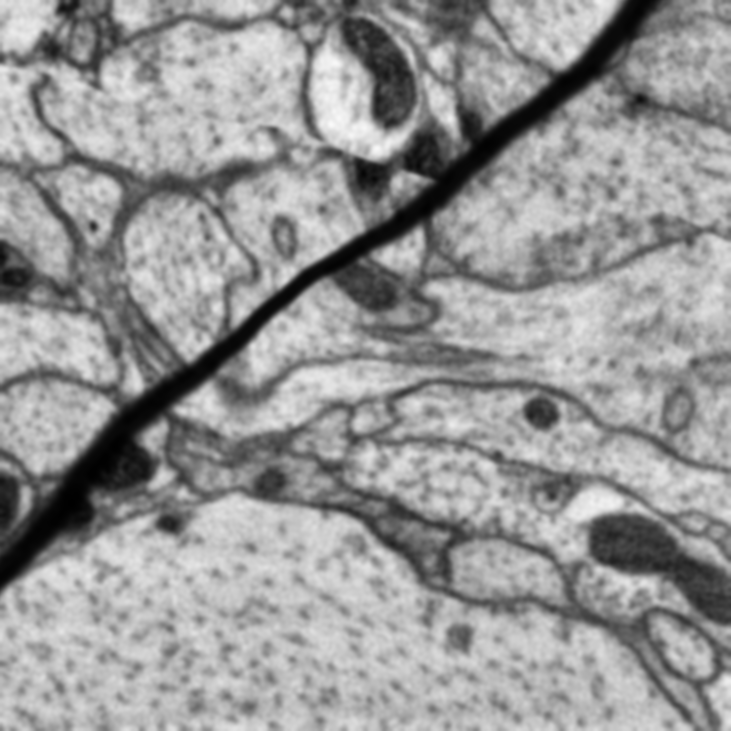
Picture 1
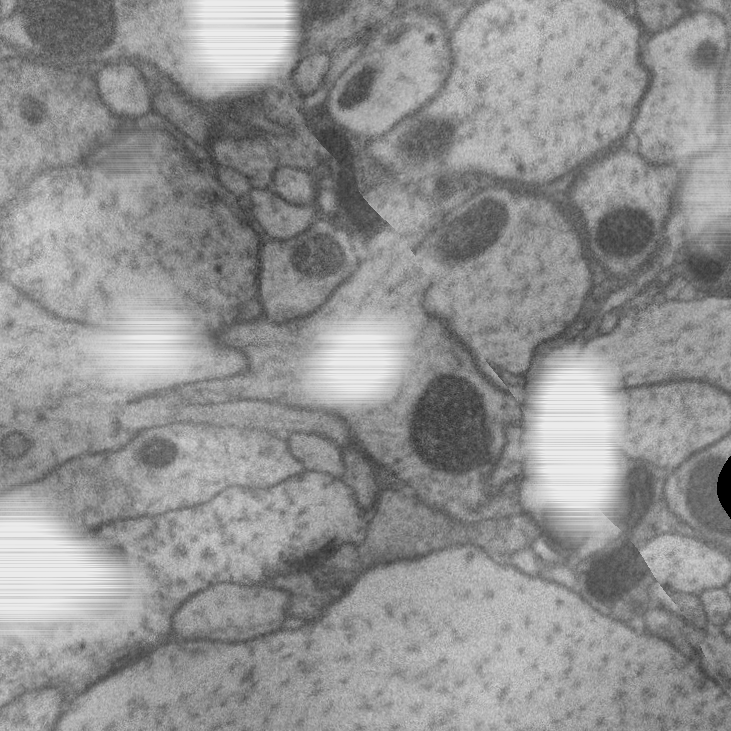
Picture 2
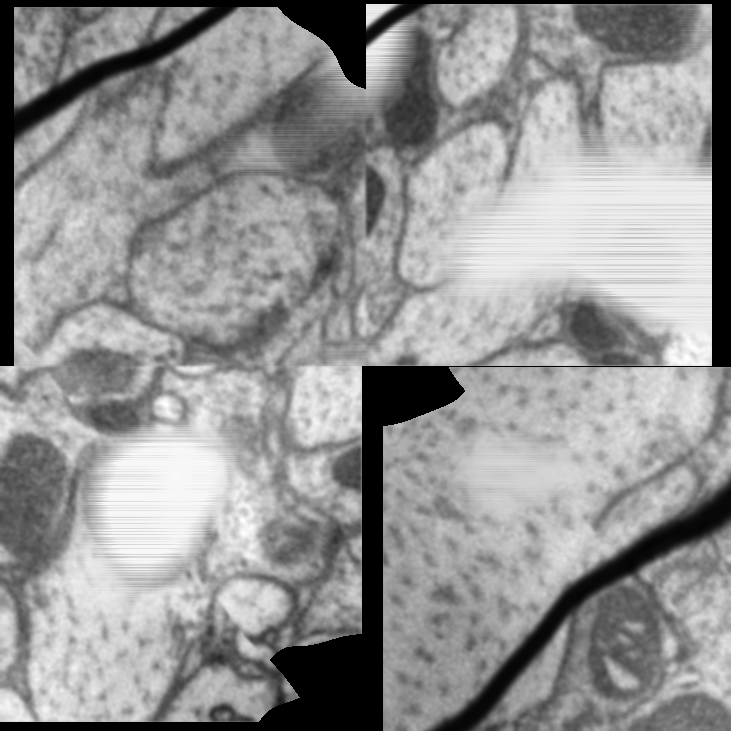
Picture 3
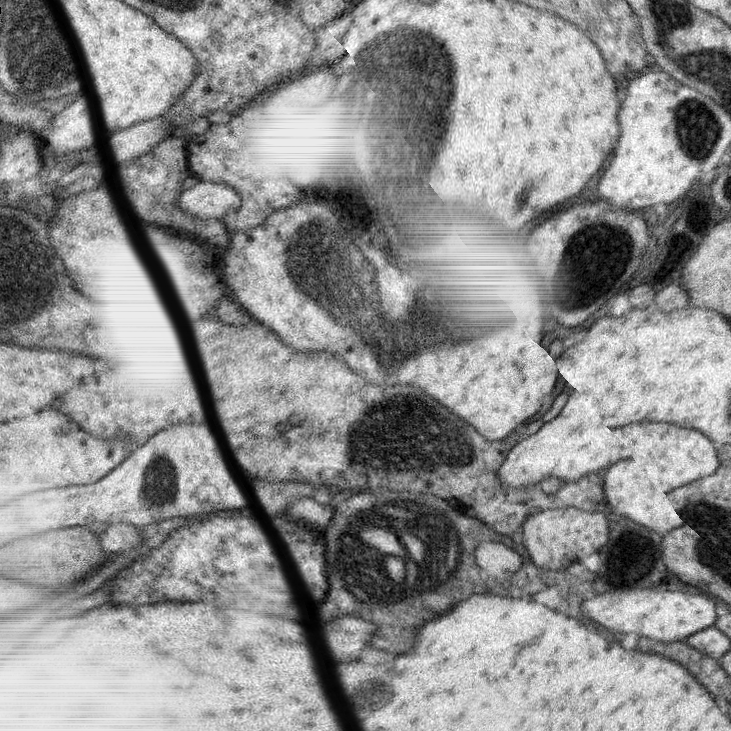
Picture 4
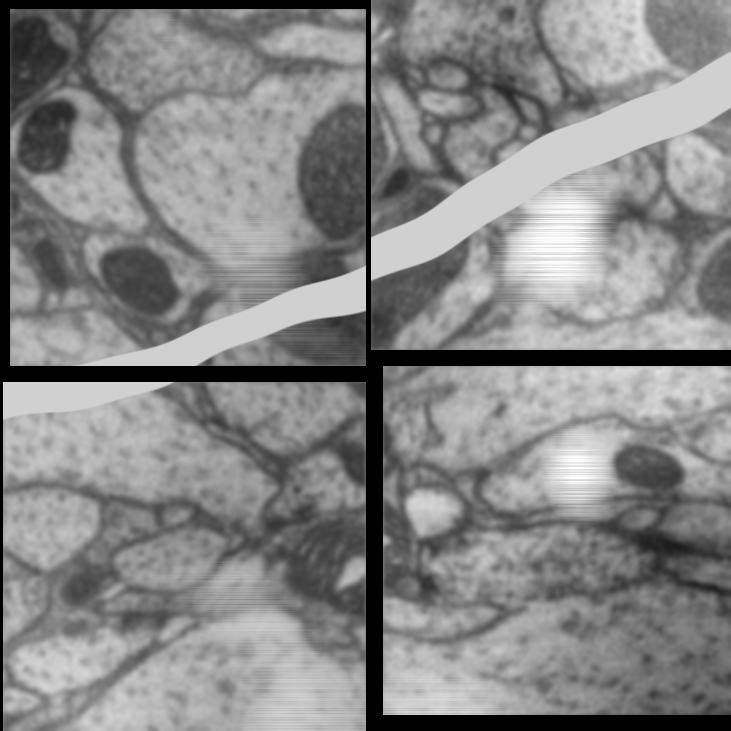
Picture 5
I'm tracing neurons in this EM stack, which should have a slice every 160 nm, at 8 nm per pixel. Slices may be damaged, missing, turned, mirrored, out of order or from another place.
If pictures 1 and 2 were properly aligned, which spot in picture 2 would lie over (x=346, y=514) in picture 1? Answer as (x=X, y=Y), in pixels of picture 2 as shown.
(x=353, y=560)

